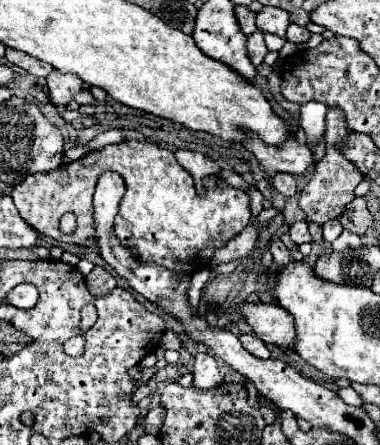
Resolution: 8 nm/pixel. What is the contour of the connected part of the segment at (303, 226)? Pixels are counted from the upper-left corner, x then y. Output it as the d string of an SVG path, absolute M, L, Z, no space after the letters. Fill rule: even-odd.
M296 221L292 227L290 227L290 239L300 245L300 243L306 243L306 241L312 241L310 239L310 233L308 233L308 223L306 221Z

